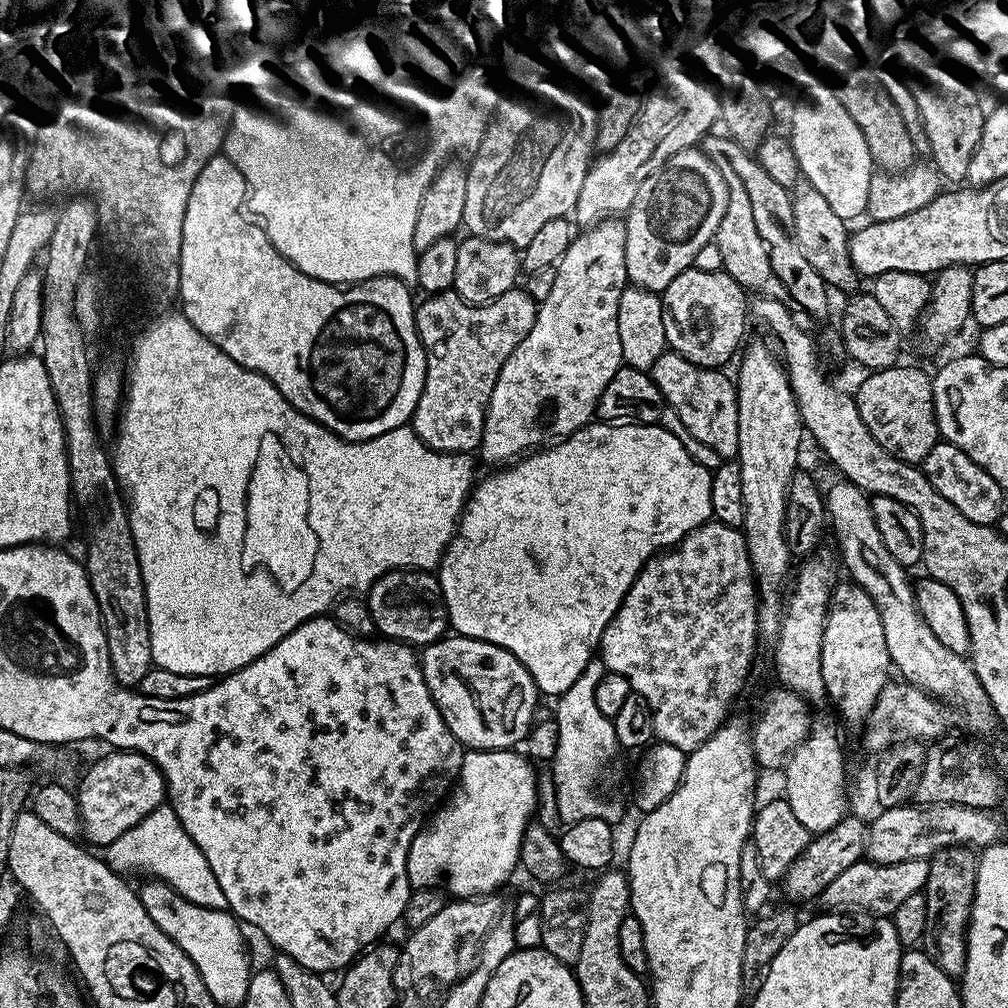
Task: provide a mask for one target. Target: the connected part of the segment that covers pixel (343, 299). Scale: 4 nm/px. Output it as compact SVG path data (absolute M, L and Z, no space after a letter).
M217 154L202 166L182 222L178 265L182 315L214 346L230 354L234 362L262 374L303 416L329 428L335 436L369 440L386 434L386 430L405 427L418 406L426 378L424 347L416 332L416 304L408 289L411 287L396 276L337 286L302 274L274 250L263 227L242 211L247 194L244 175L228 156Z

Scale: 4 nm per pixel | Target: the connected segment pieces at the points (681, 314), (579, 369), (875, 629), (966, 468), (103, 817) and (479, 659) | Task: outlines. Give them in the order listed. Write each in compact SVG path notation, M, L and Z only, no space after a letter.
M687 268L666 286L662 299L666 338L671 351L682 354L682 358L698 366L717 370L723 369L724 363L741 351L745 343L744 323L750 320L750 300L746 289L729 272Z
M623 219L603 220L573 235L566 254L562 254L556 265L554 286L549 296L539 301L536 321L534 326L530 326L530 334L518 342L514 354L506 358L494 382L478 449L478 456L492 464L488 466L503 465L513 458L523 457L533 450L559 442L566 436L573 436L596 416L602 390L610 386L614 374L618 374L624 364L622 342L618 342L618 302L628 283L626 223Z
M851 582L837 583L832 589L832 597L828 602L828 621L822 634L822 678L827 699L832 699L834 707L840 711L844 720L857 726L863 725L871 714L876 700L885 684L889 683L892 659L886 650L886 634L882 630L882 618L866 590Z
M947 442L936 443L934 450L930 450L930 454L926 454L922 470L926 474L930 486L934 486L934 490L938 490L938 494L942 494L942 498L946 498L946 502L950 502L950 506L954 506L959 512L966 514L966 518L970 518L970 522L992 526L999 521L1001 514L1006 510L1005 489L1000 488L998 482L994 482L994 478L990 478L987 470L978 466L978 462L974 462L966 453L958 450L958 446Z
M112 750L107 754L89 766L88 773L80 780L80 788L75 789L82 836L89 840L89 845L106 846L114 842L114 838L126 834L130 826L166 800L164 776L150 757L135 750Z
M448 634L432 644L423 645L419 653L420 669L426 678L426 686L454 738L458 738L465 749L482 752L512 750L523 745L528 731L532 729L536 716L538 693L530 670L502 646L494 646L485 640L469 636Z

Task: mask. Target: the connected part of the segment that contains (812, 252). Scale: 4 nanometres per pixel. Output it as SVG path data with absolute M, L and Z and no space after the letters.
M807 182L797 183L791 189L792 198L792 237L798 242L798 250L802 250L802 258L814 266L814 270L824 279L829 289L841 288L844 294L852 294L857 291L858 273L852 264L848 253L848 242L850 239L849 225L834 209L826 203L826 198L814 190L814 186Z

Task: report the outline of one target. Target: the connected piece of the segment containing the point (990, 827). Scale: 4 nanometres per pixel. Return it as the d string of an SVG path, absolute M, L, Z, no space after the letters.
M921 804L901 806L877 811L877 816L868 824L865 857L873 864L893 864L907 860L928 860L938 850L963 844L973 850L989 848L1001 839L1000 824L992 817L991 811L983 808L967 808L961 804Z

